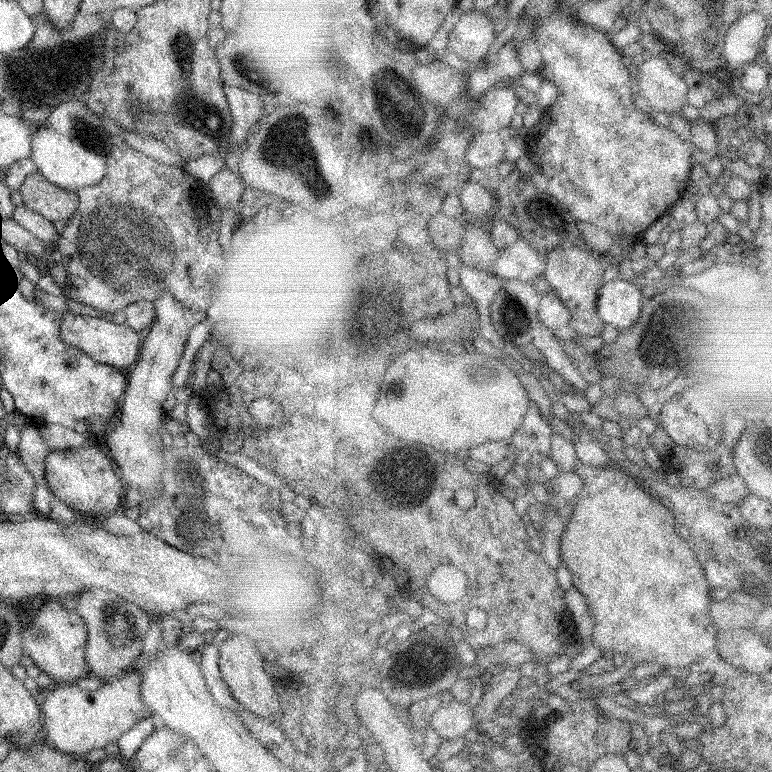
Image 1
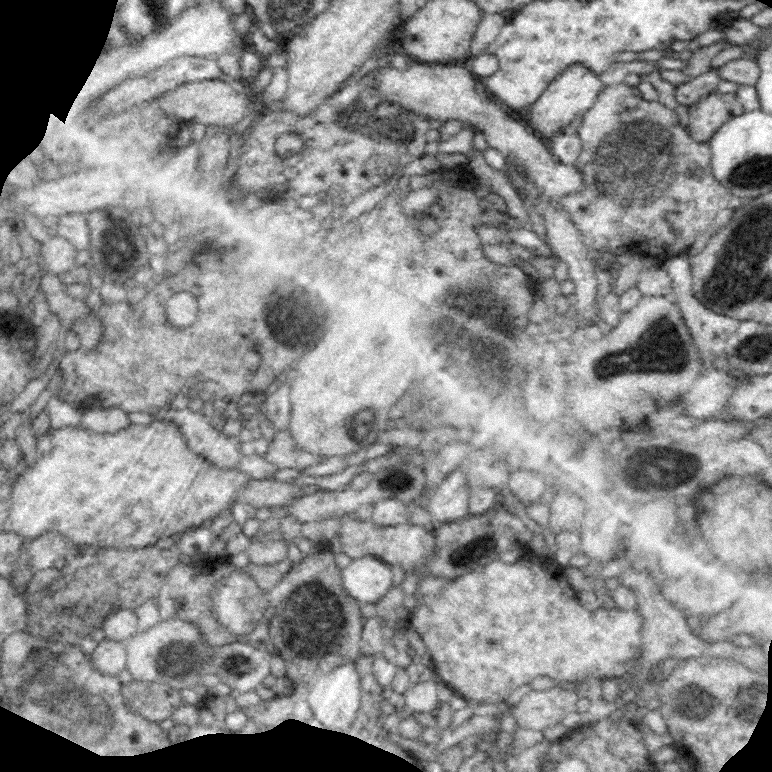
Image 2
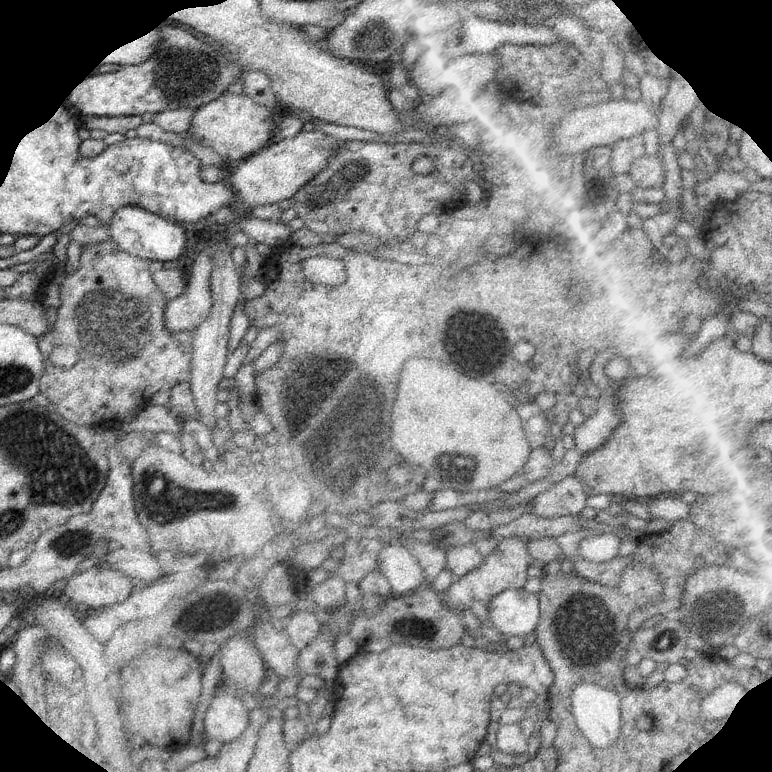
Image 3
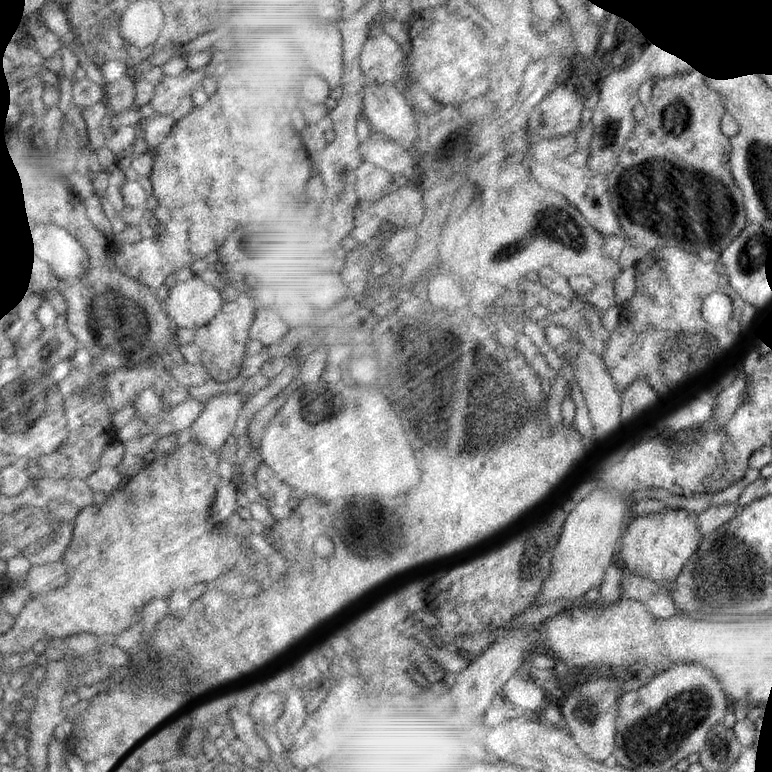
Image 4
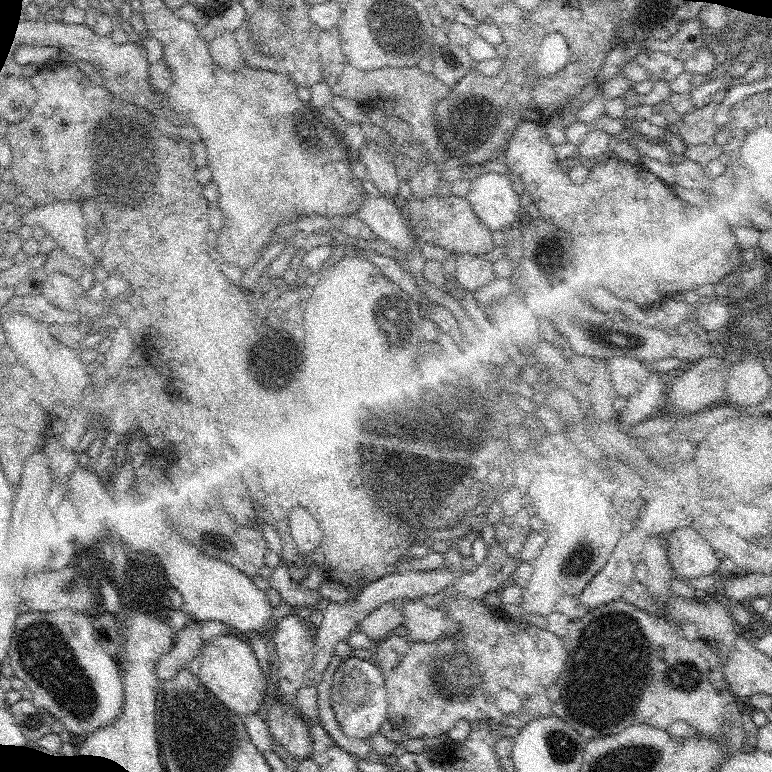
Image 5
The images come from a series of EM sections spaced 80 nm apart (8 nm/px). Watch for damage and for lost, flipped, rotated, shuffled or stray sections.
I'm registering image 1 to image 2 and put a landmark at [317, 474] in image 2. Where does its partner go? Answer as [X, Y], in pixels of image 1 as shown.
[541, 392]

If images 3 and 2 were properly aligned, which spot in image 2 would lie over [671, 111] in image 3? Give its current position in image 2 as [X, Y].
[18, 205]

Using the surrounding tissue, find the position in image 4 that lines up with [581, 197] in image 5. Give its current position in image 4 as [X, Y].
[190, 212]

